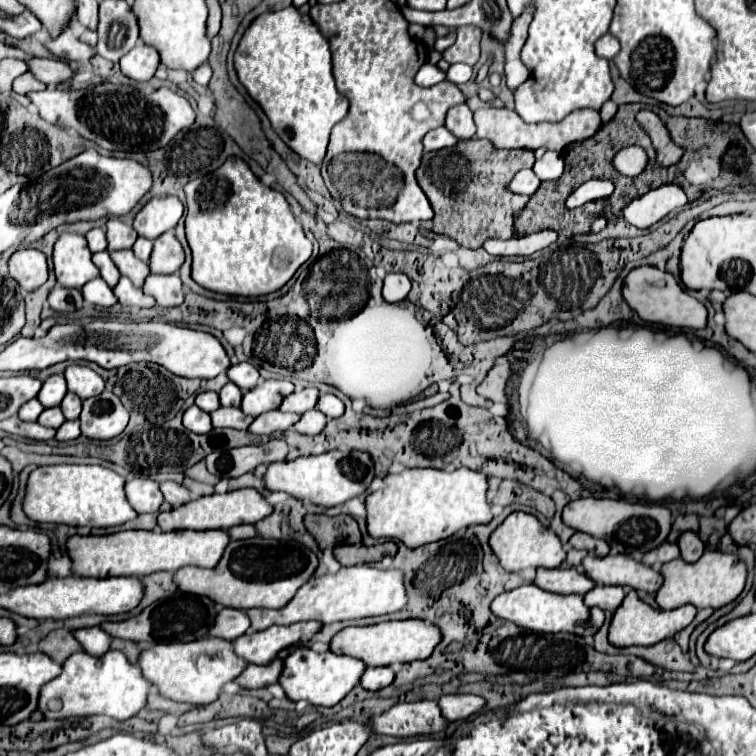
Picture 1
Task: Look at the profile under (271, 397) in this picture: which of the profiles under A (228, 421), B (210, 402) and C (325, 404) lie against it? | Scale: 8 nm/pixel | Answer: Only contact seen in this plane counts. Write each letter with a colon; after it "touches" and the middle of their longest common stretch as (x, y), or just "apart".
A: touches (246, 413)
B: apart
C: apart

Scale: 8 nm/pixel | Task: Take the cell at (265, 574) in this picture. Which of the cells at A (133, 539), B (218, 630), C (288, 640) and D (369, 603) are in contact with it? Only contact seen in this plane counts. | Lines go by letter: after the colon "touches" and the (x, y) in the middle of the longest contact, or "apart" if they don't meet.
A: touches (206, 567)
B: touches (234, 607)
C: apart
D: touches (286, 604)

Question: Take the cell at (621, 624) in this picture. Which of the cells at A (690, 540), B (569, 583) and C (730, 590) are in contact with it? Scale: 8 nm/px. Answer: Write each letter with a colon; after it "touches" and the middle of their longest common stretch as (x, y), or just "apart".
A: apart
B: apart
C: touches (679, 607)

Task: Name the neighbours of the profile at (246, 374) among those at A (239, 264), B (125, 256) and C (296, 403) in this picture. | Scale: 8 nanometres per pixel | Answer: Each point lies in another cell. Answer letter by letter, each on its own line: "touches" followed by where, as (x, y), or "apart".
A: apart
B: apart
C: apart

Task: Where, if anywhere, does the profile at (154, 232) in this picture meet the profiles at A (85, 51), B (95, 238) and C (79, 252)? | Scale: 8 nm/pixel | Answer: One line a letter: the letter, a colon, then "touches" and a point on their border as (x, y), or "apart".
A: apart
B: apart
C: apart

